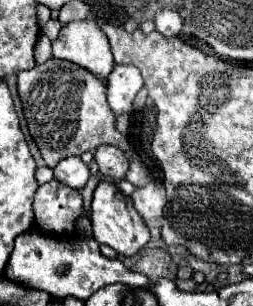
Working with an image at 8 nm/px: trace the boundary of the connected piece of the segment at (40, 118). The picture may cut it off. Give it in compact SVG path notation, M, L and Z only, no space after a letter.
M49 58L31 70L19 72L17 86L29 132L49 168L55 168L55 164L67 156L81 156L83 152L95 152L101 144L111 144L123 150L129 158L127 180L131 184L145 186L151 180L147 166L139 162L139 156L131 150L127 136L115 126L115 116L107 104L107 84L101 76L87 68L79 68L79 64Z

